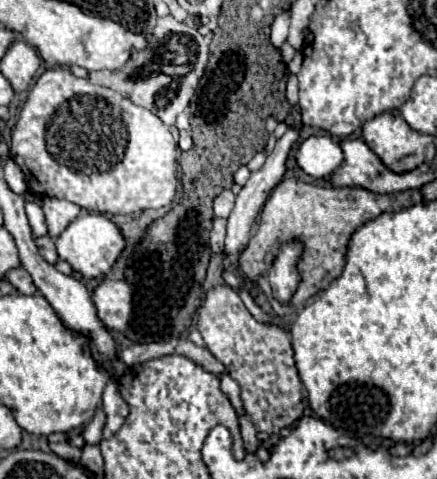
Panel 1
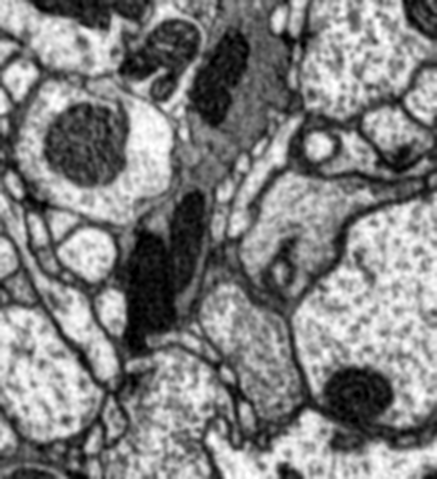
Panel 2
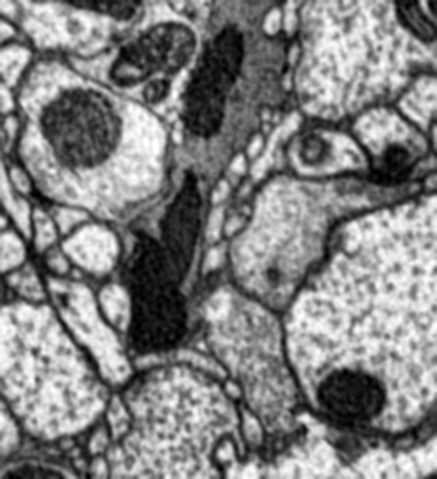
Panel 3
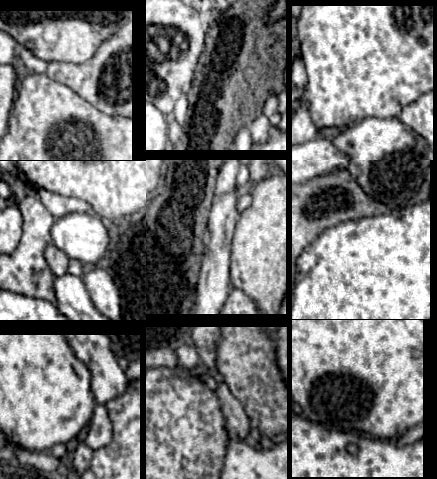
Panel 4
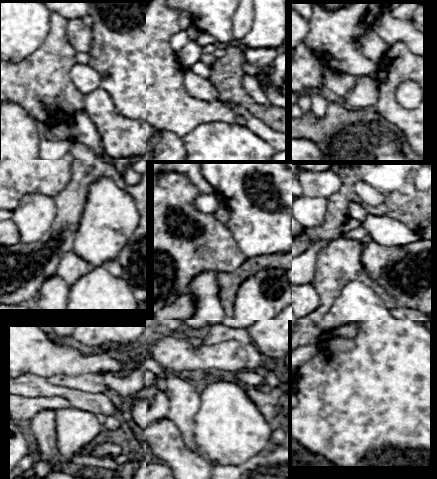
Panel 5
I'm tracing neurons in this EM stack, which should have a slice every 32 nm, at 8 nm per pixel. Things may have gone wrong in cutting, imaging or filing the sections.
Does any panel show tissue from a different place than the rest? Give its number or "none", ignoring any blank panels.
5

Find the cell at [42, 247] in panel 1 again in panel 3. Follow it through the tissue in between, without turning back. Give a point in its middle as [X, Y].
[58, 263]

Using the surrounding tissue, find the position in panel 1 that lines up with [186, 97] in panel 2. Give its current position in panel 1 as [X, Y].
[187, 107]

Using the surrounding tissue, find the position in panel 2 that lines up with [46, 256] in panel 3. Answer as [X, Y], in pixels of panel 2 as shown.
[40, 259]

